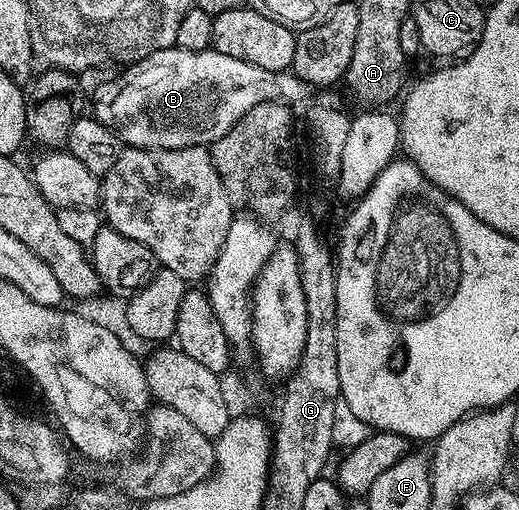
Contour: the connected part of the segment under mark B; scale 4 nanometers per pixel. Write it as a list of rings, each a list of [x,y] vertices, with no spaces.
[[[172,47],[170,49],[162,49],[161,51],[153,51],[153,55],[128,64],[124,69],[118,78],[117,88],[119,87],[119,91],[113,101],[109,102],[108,105],[103,101],[97,102],[95,109],[93,109],[93,115],[102,125],[109,126],[117,134],[118,140],[124,146],[132,149],[180,149],[181,147],[193,147],[194,145],[209,147],[214,141],[221,139],[221,135],[228,133],[246,113],[253,111],[253,107],[257,107],[266,101],[277,101],[288,107],[295,107],[298,101],[306,99],[307,92],[309,92],[307,82],[301,80],[294,71],[281,73],[269,71],[265,67],[257,67],[253,63],[245,63],[245,59],[233,59],[233,55],[221,55],[213,48],[202,49],[201,51],[185,51],[178,47]]]

